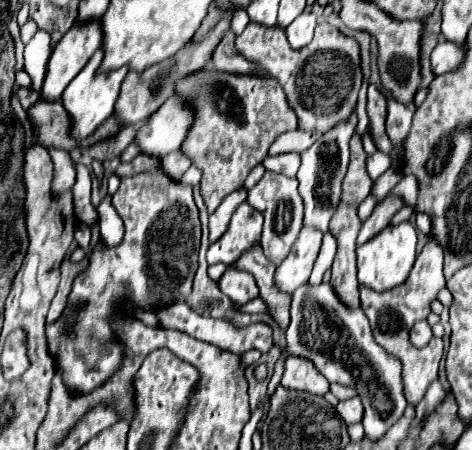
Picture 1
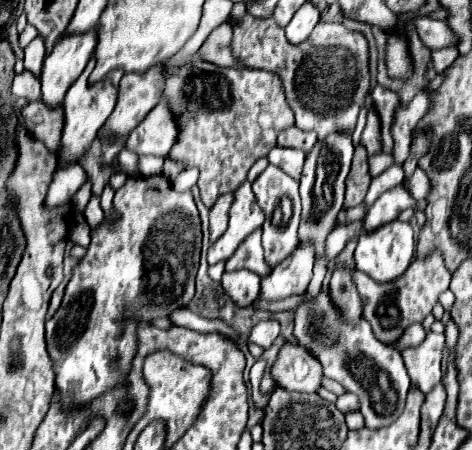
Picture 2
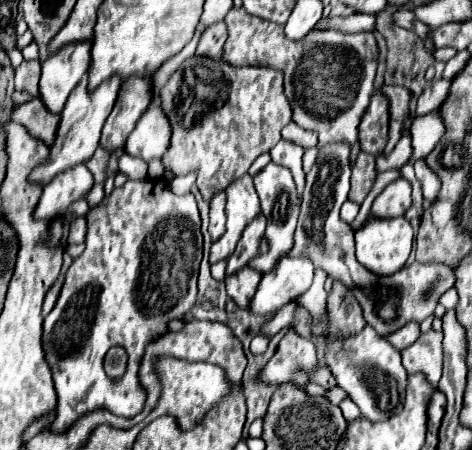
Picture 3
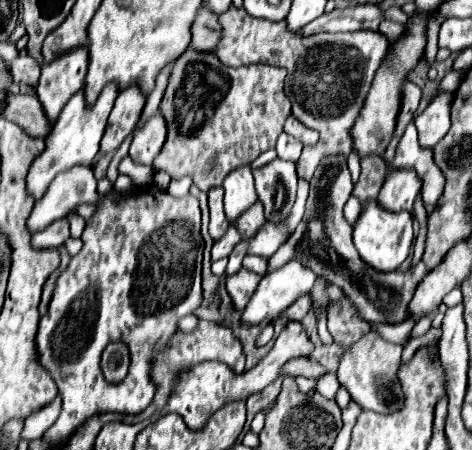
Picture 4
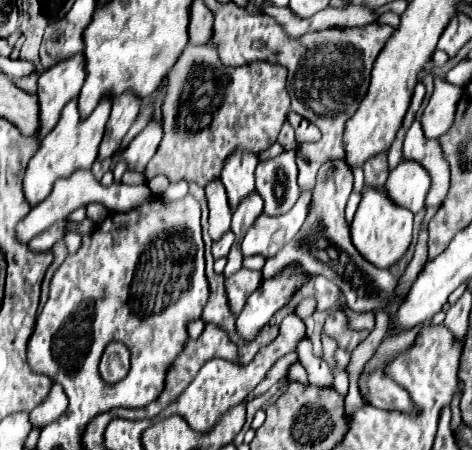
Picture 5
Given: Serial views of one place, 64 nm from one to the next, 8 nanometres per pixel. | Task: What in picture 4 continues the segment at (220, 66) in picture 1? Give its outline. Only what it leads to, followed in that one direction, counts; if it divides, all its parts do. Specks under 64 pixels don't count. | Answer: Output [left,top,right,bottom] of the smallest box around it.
[190,8,220,52]

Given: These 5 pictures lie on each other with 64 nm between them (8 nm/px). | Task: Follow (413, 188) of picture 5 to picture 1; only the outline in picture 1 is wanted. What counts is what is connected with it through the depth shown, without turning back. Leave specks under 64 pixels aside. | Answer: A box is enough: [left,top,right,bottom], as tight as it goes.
[358,194,404,244]

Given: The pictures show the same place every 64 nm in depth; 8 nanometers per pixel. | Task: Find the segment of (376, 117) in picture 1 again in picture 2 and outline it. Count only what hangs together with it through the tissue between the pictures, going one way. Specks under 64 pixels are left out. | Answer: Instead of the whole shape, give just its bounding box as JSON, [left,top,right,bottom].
[372,86,400,154]

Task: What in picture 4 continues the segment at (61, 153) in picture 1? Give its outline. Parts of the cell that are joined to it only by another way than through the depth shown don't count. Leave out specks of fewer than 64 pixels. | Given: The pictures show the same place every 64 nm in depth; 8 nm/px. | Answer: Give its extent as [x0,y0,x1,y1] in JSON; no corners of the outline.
[26,166,106,234]

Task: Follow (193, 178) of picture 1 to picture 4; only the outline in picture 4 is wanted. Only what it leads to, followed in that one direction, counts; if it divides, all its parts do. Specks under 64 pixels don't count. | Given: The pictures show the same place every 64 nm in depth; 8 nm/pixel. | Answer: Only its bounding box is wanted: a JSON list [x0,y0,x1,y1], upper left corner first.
[168,176,192,198]

